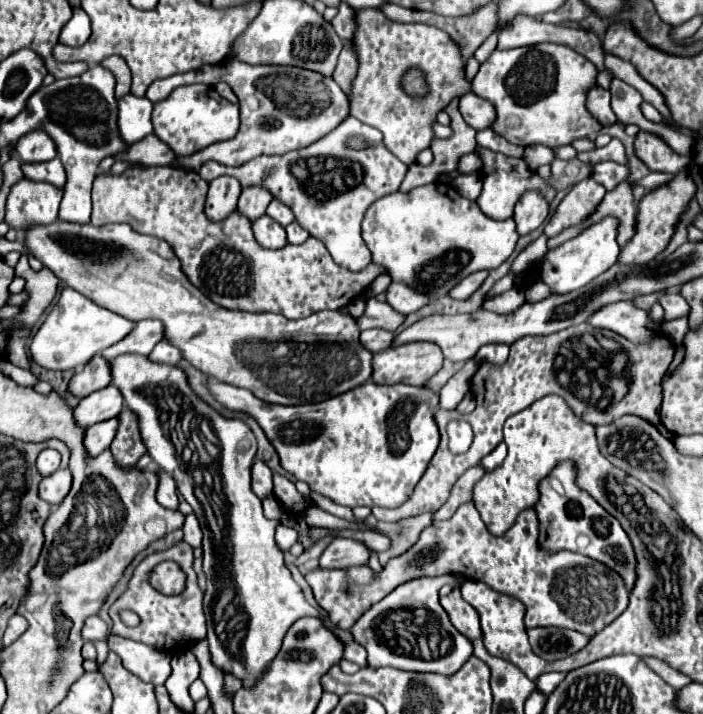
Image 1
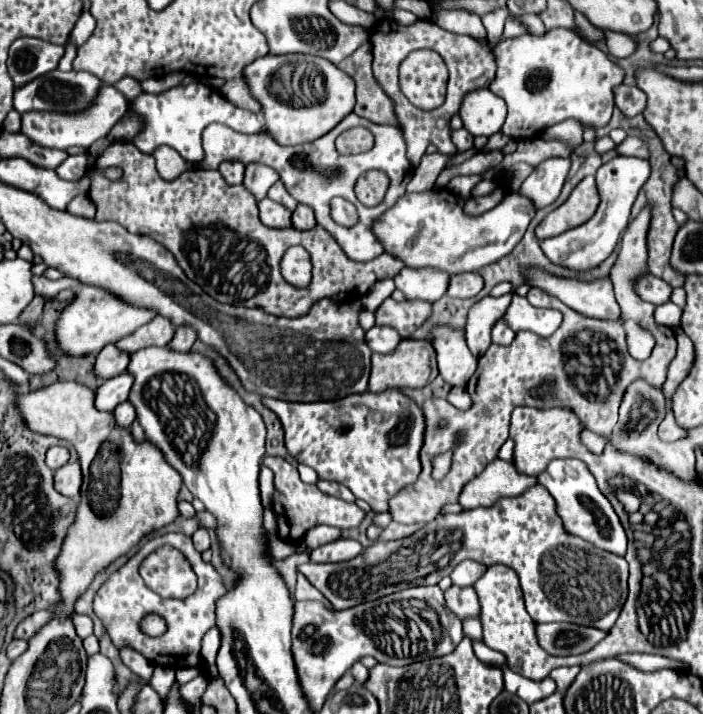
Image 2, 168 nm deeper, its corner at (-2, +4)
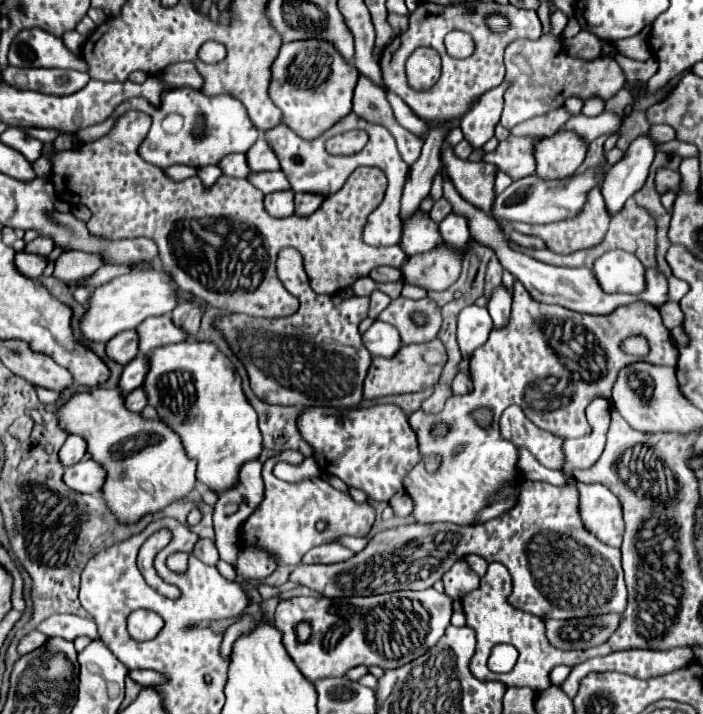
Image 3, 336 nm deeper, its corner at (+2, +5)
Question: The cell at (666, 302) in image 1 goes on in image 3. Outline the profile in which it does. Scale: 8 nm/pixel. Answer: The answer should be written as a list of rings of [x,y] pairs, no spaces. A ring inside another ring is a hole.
[[[613,249],[593,263],[593,275],[607,293],[641,293],[645,289],[645,267],[627,251]]]

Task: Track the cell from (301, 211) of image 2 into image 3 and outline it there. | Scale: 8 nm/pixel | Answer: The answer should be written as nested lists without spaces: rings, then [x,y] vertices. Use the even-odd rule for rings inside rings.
[[[295,193],[295,215],[309,217],[313,211],[319,209],[323,203],[323,195],[309,195],[309,193]]]

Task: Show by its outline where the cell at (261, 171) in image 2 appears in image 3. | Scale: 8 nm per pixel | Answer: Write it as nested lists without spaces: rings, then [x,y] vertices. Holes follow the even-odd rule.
[[[259,135],[255,145],[247,151],[247,161],[249,161],[251,173],[279,169],[279,159],[277,159],[275,151],[271,151],[271,145],[267,143],[267,139],[263,139],[263,135]]]

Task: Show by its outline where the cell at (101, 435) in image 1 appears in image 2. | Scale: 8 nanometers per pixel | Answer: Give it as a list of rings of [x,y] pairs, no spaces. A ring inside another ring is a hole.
[[[123,402],[113,410],[115,416],[115,424],[119,424],[121,428],[129,428],[135,420],[135,408],[131,406],[131,402]]]

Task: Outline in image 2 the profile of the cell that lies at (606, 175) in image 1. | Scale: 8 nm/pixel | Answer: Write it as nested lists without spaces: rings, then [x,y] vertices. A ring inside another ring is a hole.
[[[617,156],[617,158],[611,158],[609,162],[605,162],[595,174],[597,188],[601,194],[601,204],[599,204],[595,216],[591,220],[587,220],[585,224],[573,228],[573,230],[567,230],[559,236],[543,240],[541,248],[543,248],[545,256],[553,264],[561,264],[561,266],[575,270],[575,272],[587,272],[591,268],[597,268],[603,260],[607,260],[613,254],[613,250],[617,248],[621,234],[629,224],[631,206],[637,198],[639,188],[649,178],[649,172],[651,172],[649,162],[641,160],[641,158]]]

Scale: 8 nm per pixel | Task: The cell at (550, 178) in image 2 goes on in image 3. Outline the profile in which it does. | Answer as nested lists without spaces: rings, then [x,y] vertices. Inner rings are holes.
[[[557,131],[535,147],[537,175],[543,179],[563,179],[573,175],[587,155],[587,141],[575,131]]]

